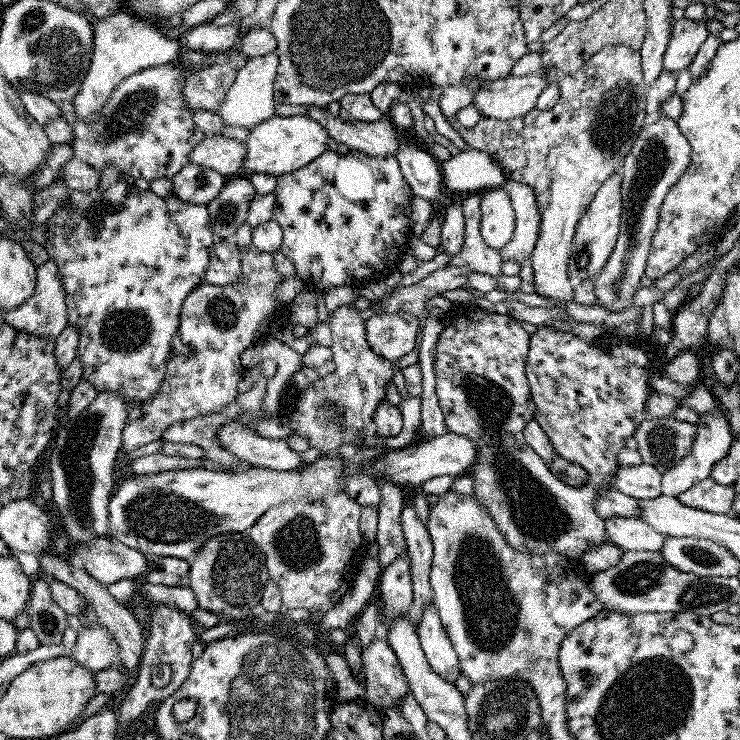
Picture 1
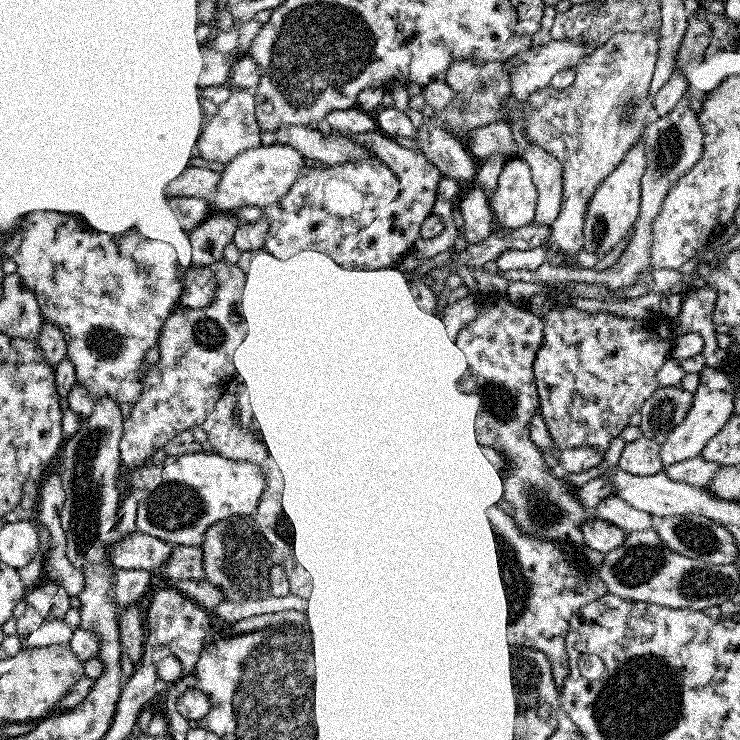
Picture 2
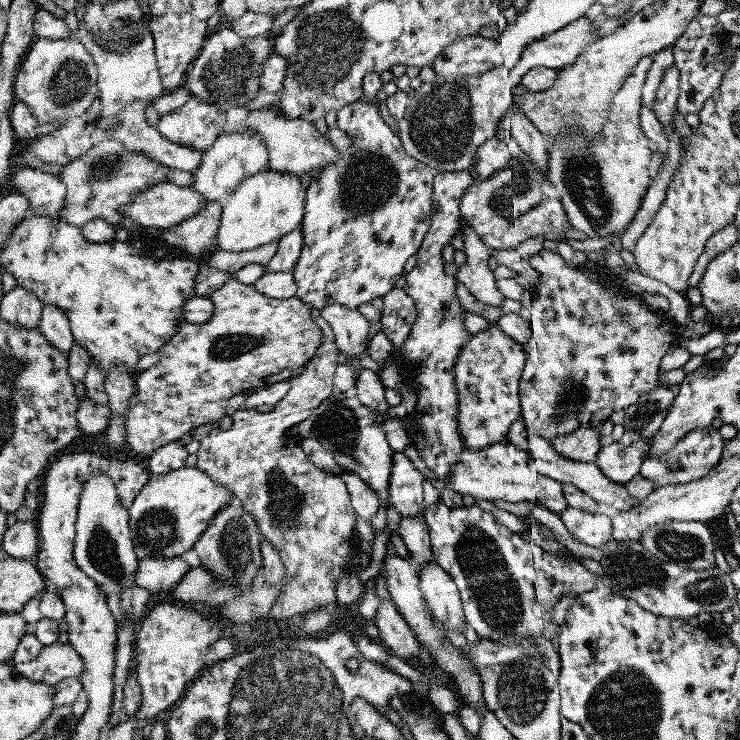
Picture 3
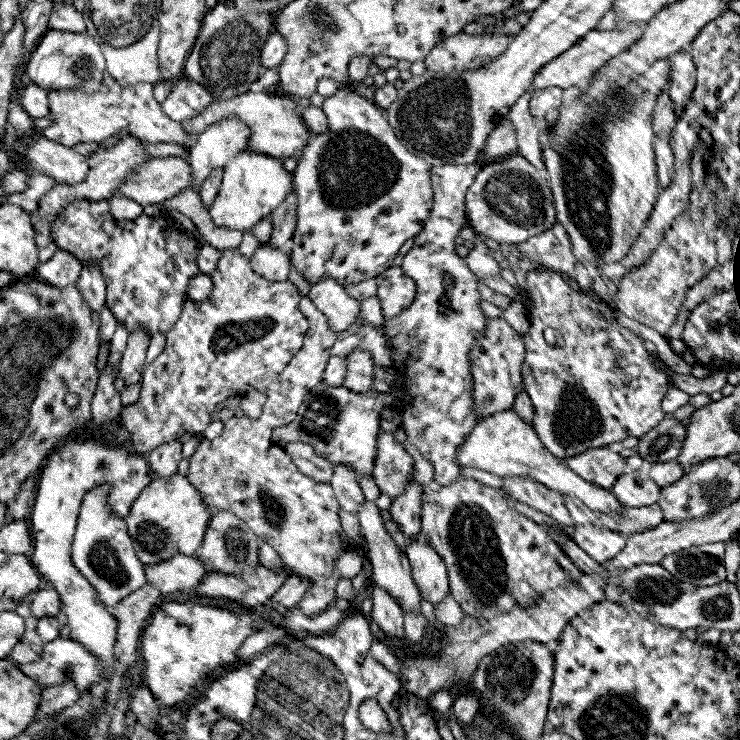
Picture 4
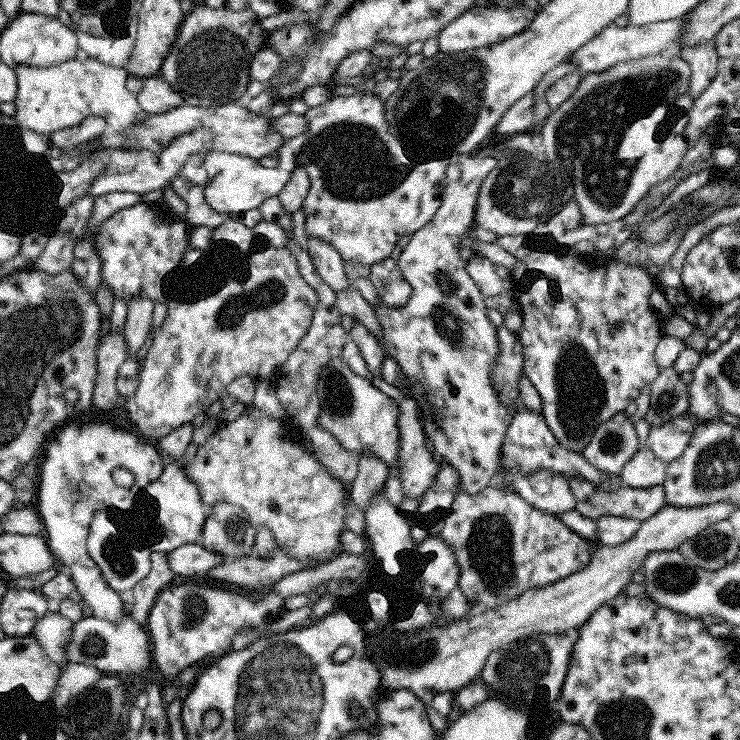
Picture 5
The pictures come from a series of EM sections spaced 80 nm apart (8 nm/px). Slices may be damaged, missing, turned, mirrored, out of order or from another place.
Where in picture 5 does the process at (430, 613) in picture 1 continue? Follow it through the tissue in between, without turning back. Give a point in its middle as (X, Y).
(439, 576)

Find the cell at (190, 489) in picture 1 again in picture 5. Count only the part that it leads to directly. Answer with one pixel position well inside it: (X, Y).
(171, 513)

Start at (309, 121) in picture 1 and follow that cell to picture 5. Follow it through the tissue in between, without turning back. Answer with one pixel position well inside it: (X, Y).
(251, 179)

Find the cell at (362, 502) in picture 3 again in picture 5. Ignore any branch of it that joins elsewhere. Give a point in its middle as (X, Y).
(372, 474)

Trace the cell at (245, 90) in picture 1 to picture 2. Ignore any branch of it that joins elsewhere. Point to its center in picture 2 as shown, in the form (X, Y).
(234, 128)

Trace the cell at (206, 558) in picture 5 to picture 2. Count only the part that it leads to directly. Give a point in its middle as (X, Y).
(139, 552)

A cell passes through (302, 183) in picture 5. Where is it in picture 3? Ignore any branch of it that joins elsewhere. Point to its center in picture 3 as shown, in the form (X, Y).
(289, 247)

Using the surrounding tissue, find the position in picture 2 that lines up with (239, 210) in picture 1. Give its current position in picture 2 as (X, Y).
(225, 240)

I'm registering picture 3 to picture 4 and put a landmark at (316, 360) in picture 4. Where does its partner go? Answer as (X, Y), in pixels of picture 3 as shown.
(327, 366)

